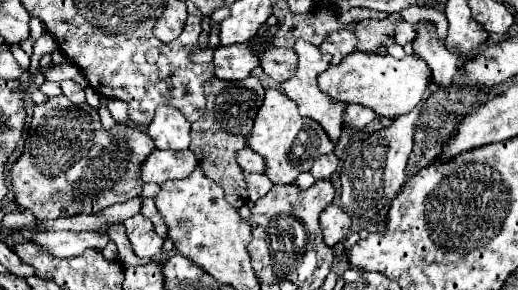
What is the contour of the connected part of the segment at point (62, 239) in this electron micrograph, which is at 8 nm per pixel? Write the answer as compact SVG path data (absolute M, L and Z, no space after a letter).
M42 232L34 242L58 258L72 258L90 248L102 252L110 236L106 232Z

